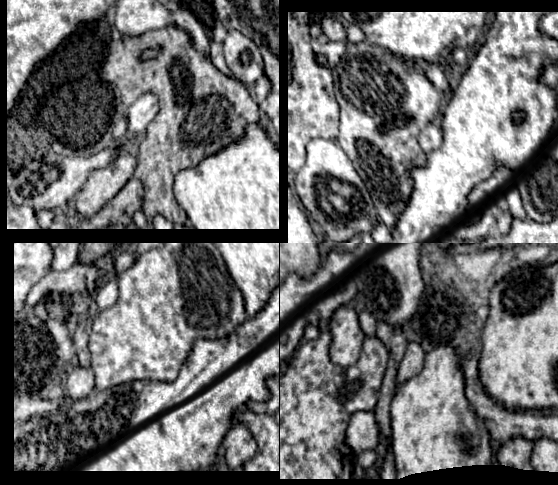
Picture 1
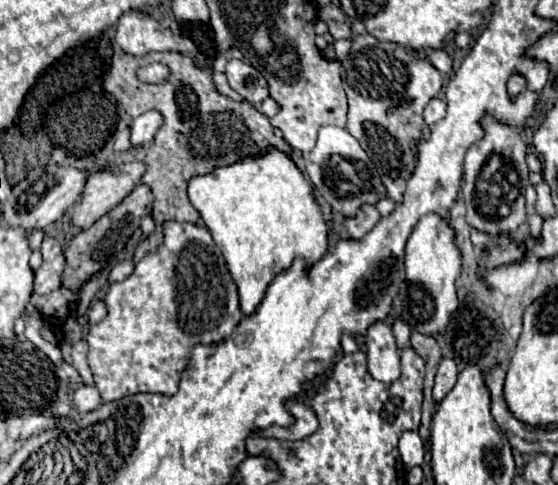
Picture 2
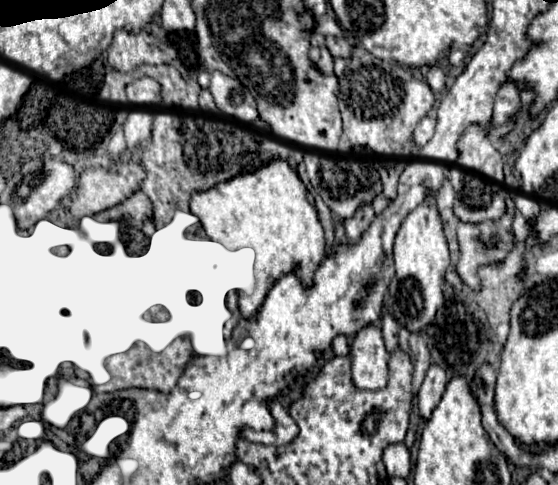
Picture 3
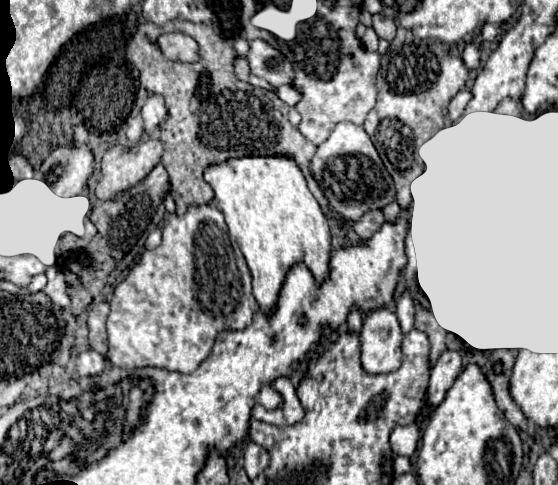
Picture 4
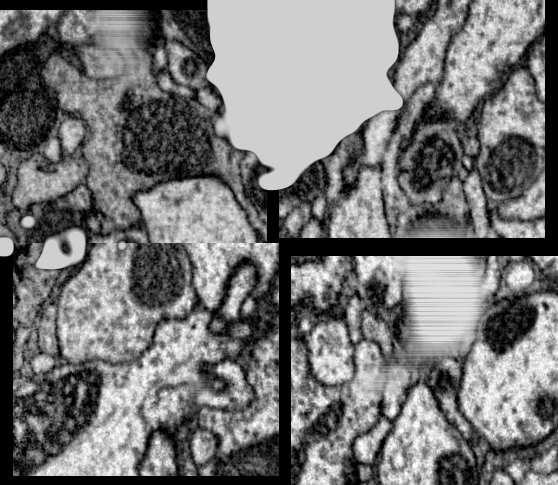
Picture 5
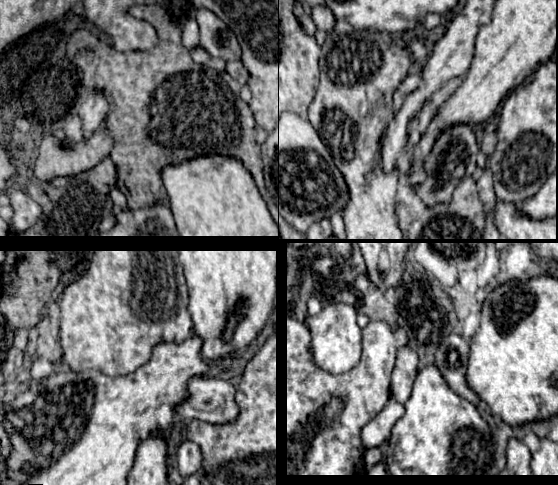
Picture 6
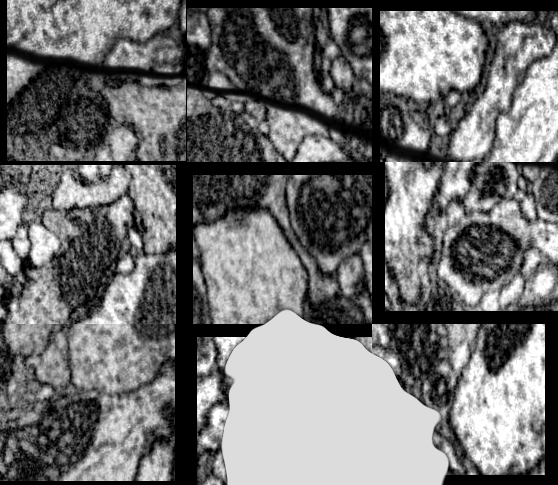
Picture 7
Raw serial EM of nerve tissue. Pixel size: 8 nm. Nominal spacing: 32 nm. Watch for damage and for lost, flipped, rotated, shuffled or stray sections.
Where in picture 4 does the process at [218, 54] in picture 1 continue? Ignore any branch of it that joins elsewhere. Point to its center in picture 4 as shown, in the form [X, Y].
[242, 70]

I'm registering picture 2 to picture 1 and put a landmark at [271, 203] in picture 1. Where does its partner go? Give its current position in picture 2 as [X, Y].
[285, 202]

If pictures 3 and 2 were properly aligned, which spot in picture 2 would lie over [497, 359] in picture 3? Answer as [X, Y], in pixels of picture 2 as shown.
[507, 356]

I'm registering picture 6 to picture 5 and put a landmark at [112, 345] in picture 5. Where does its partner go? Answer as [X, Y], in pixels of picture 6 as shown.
[110, 354]

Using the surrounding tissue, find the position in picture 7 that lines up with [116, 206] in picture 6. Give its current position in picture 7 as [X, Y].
[132, 246]

